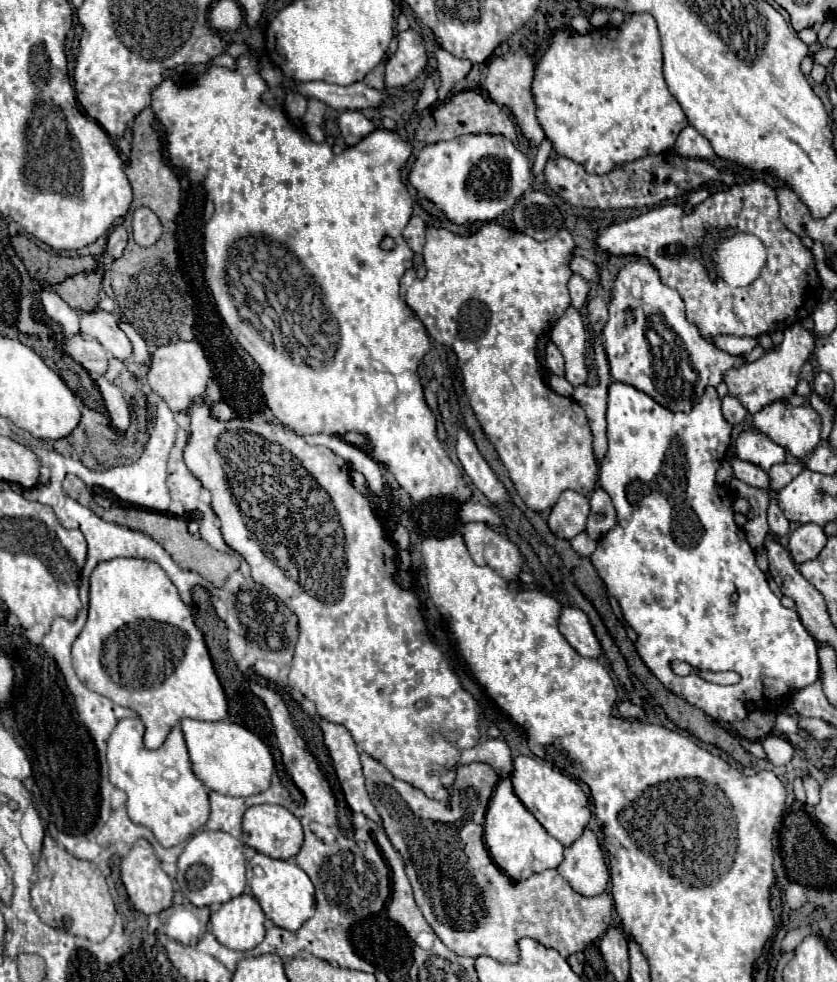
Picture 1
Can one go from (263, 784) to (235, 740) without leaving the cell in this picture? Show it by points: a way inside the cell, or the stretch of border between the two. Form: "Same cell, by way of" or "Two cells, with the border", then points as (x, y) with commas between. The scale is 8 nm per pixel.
Same cell, by way of (252, 775)

